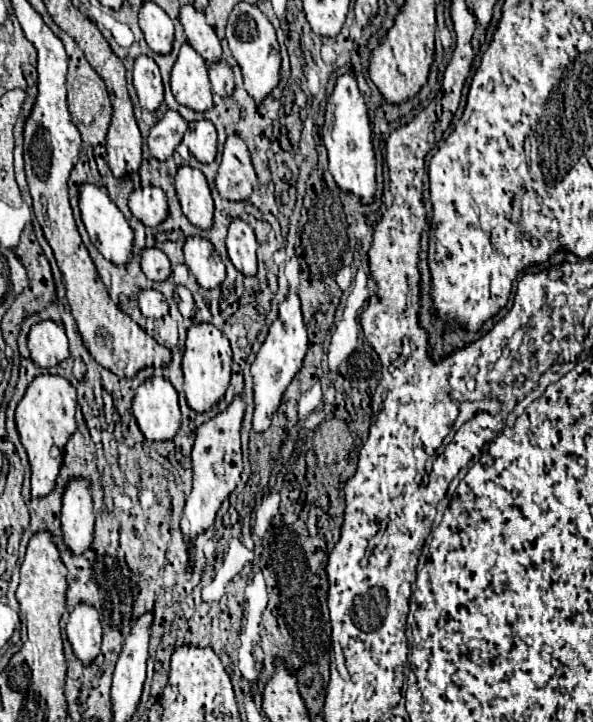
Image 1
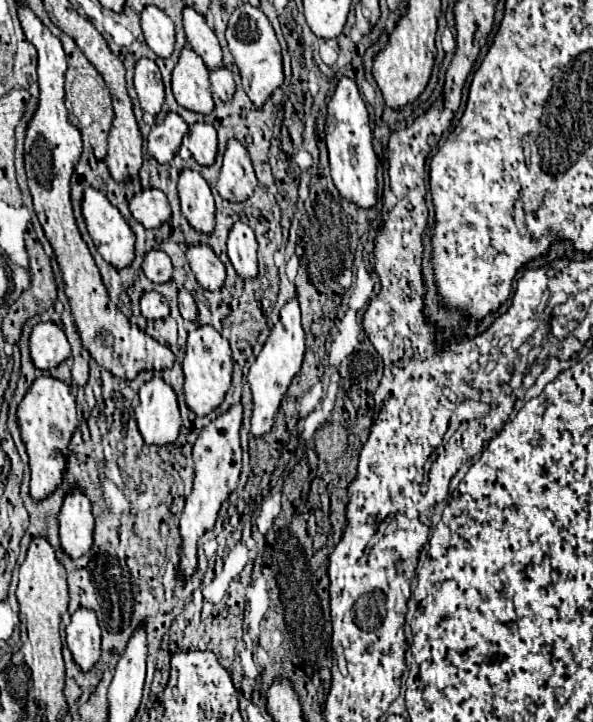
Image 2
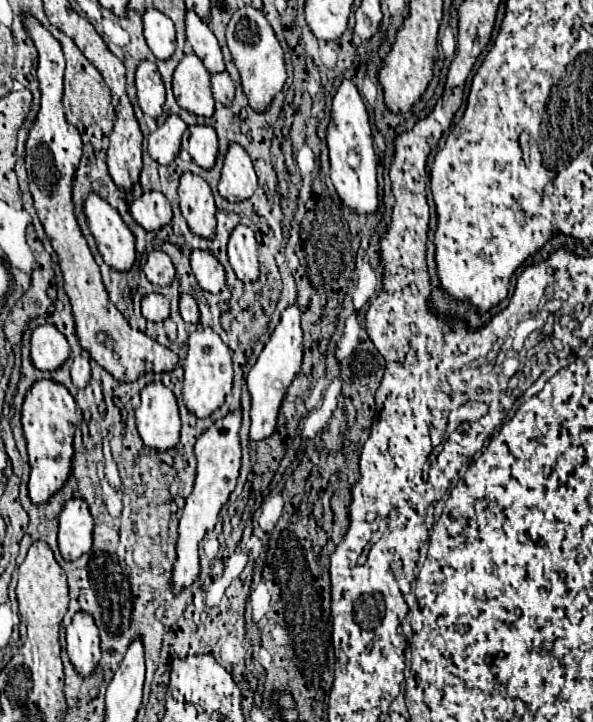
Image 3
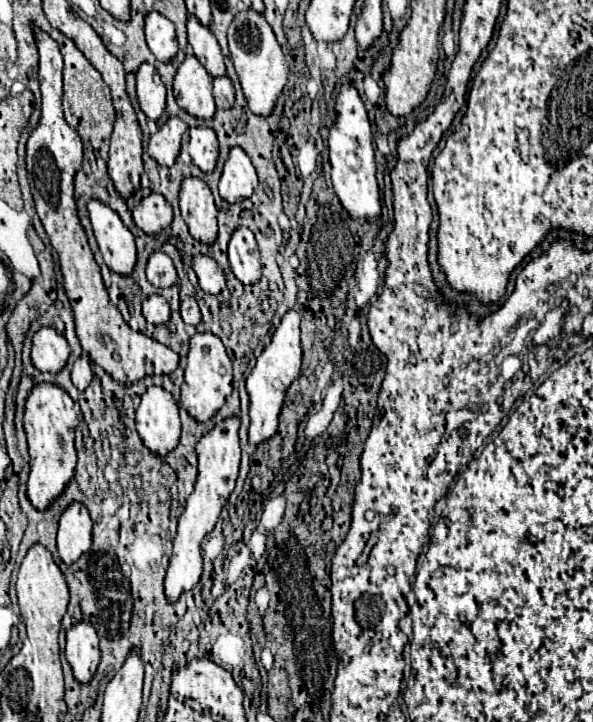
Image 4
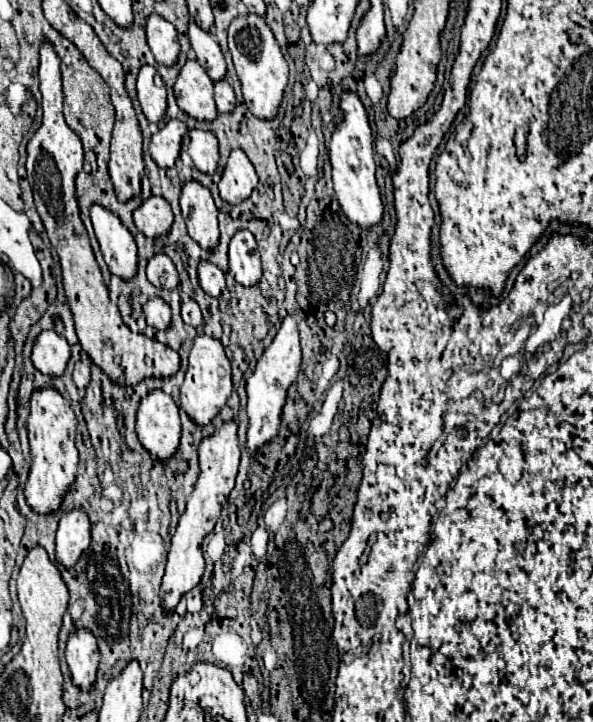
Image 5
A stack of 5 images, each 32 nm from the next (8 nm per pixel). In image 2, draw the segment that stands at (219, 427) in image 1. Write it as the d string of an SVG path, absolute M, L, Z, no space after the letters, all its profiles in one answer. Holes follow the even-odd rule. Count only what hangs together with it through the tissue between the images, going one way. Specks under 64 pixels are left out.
M242 402L230 406L228 412L214 418L208 426L200 430L196 438L192 458L194 458L194 488L186 498L186 506L180 518L180 534L182 534L182 562L180 572L184 578L192 576L196 570L196 542L208 532L218 516L222 502L234 492L238 484L238 476L242 470L242 450L240 450L240 426L242 426Z

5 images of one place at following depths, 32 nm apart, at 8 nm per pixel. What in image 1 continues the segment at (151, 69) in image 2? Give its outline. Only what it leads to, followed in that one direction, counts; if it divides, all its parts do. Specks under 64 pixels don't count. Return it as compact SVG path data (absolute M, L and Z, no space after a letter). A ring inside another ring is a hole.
M138 56L134 62L134 88L138 92L138 100L142 108L148 108L154 112L160 102L164 100L162 90L162 78L158 64L150 56Z

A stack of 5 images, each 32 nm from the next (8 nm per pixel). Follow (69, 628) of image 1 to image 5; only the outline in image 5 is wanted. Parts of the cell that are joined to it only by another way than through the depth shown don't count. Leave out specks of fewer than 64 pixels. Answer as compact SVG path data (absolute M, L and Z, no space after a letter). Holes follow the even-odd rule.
M76 628L68 636L66 662L72 672L72 680L78 688L90 690L96 678L96 668L100 662L100 652L96 636L88 628Z

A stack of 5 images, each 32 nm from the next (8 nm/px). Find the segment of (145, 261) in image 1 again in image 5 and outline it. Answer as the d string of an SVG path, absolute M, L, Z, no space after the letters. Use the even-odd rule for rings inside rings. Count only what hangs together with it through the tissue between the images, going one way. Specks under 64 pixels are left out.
M162 252L156 254L156 256L152 256L152 260L148 260L146 274L148 274L148 280L150 280L156 288L172 290L172 288L178 286L176 266L174 266L172 260L170 260L168 256L164 256Z

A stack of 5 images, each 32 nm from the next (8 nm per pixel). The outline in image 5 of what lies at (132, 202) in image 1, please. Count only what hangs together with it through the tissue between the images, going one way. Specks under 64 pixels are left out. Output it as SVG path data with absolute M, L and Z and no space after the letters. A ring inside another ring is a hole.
M150 196L134 210L134 224L146 236L164 236L172 220L172 208L162 196Z

